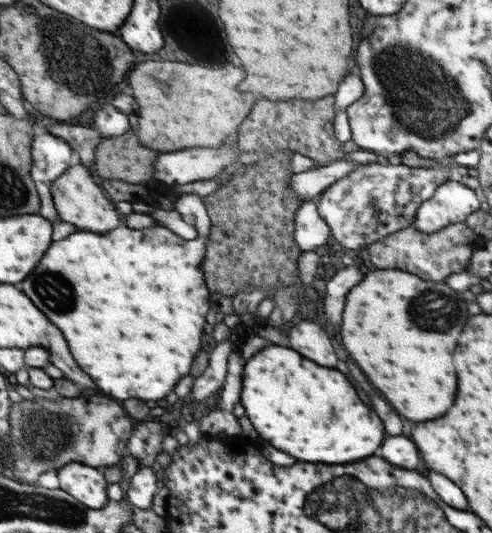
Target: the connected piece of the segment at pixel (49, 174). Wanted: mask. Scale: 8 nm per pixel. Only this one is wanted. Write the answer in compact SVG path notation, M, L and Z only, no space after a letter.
M42 134L34 140L34 182L38 184L41 197L42 214L52 220L58 221L58 209L53 198L50 186L62 176L68 168L76 162L77 156L66 140L56 138L54 134Z

